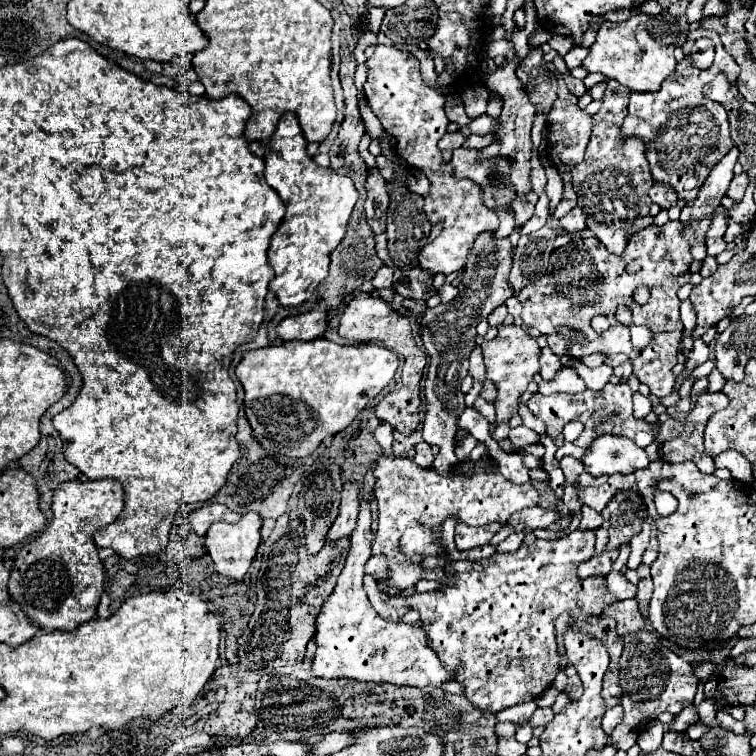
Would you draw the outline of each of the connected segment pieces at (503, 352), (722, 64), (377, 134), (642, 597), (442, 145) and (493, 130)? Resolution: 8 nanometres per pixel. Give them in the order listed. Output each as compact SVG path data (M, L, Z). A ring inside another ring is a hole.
M497 326L499 334L489 340L483 342L483 356L485 356L485 368L487 368L487 380L491 380L497 386L497 398L495 398L495 408L497 408L497 422L507 422L511 416L517 414L517 406L519 406L519 396L527 390L529 382L533 380L533 376L539 372L539 344L537 338L531 338L523 326Z
M703 30L703 36L707 36L707 38L711 38L713 40L713 44L715 44L715 50L717 50L717 56L715 56L715 62L713 62L713 70L717 70L717 72L725 72L729 78L731 78L731 82L735 82L735 78L737 78L737 72L739 72L739 66L735 64L735 60L725 52L725 48L721 46L721 40L719 40L719 34L717 32L707 32L707 30Z
M359 96L359 105L361 105L360 113L364 125L367 126L369 134L371 134L371 139L381 140L384 128L382 127L379 119L373 113L373 110L369 108L369 104L366 102L365 96Z
M639 566L637 574L639 574L639 584L637 584L635 600L641 604L641 602L647 602L651 598L653 582L651 582L651 574L649 574L649 566Z
M453 132L453 134L445 134L441 140L439 140L439 150L443 152L443 150L455 150L455 148L459 148L461 144L463 144L463 140L465 140L467 136L463 136L463 134L459 134L459 132Z
M481 114L477 118L473 118L469 122L469 130L471 134L479 134L479 136L485 136L485 134L497 134L501 130L503 122L497 122L495 118L487 116L487 114Z

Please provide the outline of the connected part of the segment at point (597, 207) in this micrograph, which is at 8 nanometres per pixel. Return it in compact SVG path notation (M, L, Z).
M607 80L607 90L603 96L601 110L593 116L593 134L587 144L587 152L583 162L575 164L571 168L571 184L577 194L577 206L587 216L587 228L607 246L611 254L621 254L625 250L625 242L631 238L631 234L645 228L645 216L649 216L649 188L653 184L653 176L649 172L649 162L645 158L645 142L641 138L621 138L621 126L627 114L627 102L629 102L631 90L615 80Z

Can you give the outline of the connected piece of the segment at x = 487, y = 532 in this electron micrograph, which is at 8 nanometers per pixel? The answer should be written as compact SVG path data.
M459 522L455 526L455 544L459 550L471 550L471 548L485 546L495 536L495 532L499 532L501 528L503 528L503 524L499 524L499 522L477 526L477 528Z

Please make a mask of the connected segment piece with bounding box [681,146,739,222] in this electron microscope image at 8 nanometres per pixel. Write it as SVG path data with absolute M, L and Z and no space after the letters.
M733 146L709 172L707 180L703 182L705 186L699 188L697 198L689 200L683 210L681 210L681 222L691 222L697 220L705 214L711 214L715 206L721 204L721 198L725 196L729 182L733 178L733 166L737 162L739 156L739 148Z

